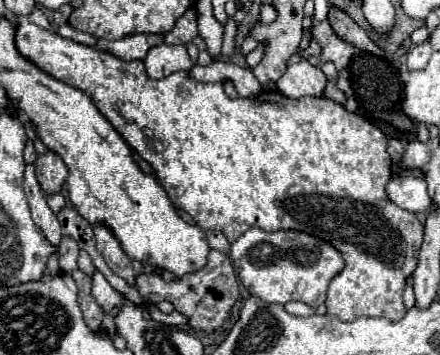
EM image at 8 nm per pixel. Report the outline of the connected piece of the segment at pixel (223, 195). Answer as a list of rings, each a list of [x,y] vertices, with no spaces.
[[[20,17],[16,21],[16,49],[20,55],[24,55],[30,63],[34,63],[38,69],[42,69],[44,73],[48,73],[50,77],[64,81],[80,91],[84,91],[94,105],[98,107],[98,111],[114,125],[114,129],[126,139],[126,143],[138,151],[138,155],[148,161],[160,181],[160,185],[164,187],[164,191],[168,193],[170,201],[174,203],[174,207],[184,209],[188,215],[194,217],[194,221],[198,223],[198,227],[202,227],[204,231],[208,229],[218,229],[226,235],[226,239],[230,243],[234,243],[242,233],[246,233],[250,227],[258,227],[264,231],[282,231],[282,229],[296,229],[296,231],[304,231],[310,233],[322,241],[332,243],[344,257],[344,269],[330,281],[328,285],[328,297],[326,297],[326,313],[334,315],[336,319],[342,321],[354,321],[358,317],[384,317],[390,321],[398,321],[406,315],[406,307],[402,301],[402,293],[406,287],[406,279],[414,273],[416,265],[418,265],[418,253],[420,253],[420,245],[422,245],[422,231],[424,225],[416,219],[414,213],[400,209],[398,205],[394,205],[388,195],[386,195],[386,203],[384,203],[384,193],[386,193],[386,185],[392,179],[392,159],[386,151],[386,135],[372,123],[368,123],[366,119],[362,119],[356,113],[348,113],[340,103],[334,103],[330,99],[324,97],[302,97],[302,99],[290,99],[278,91],[262,91],[256,97],[248,97],[248,99],[228,99],[224,93],[222,83],[198,83],[192,77],[188,77],[186,71],[178,71],[172,73],[164,79],[150,79],[146,75],[146,69],[142,65],[142,61],[122,61],[118,57],[114,57],[112,53],[100,51],[96,47],[86,47],[80,45],[76,41],[64,39],[60,37],[56,31],[46,31],[34,23],[30,23],[26,17]]]

